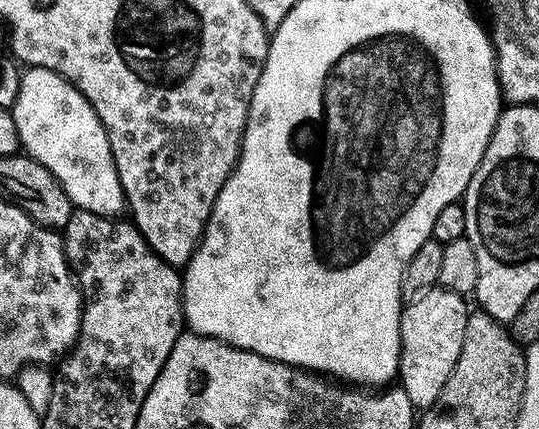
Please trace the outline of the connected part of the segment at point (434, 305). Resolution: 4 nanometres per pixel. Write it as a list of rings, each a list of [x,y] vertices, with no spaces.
[[[437,289],[429,293],[429,297],[417,301],[417,305],[404,310],[399,379],[405,393],[409,393],[409,401],[413,401],[416,409],[434,408],[435,402],[445,389],[445,381],[449,381],[453,369],[457,369],[461,348],[465,345],[465,329],[472,314],[469,308],[467,309],[467,303],[468,300],[464,296]]]

